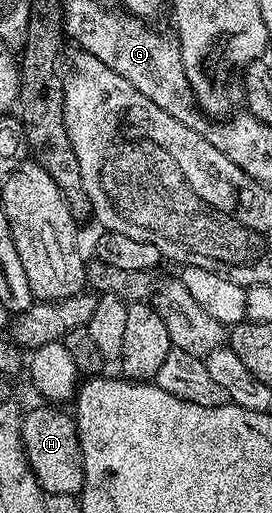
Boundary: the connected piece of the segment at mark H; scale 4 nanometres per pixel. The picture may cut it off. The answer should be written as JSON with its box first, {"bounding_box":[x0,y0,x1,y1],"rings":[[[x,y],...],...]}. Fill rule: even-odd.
{"bounding_box":[22,405,83,496],"rings":[[[41,405],[29,412],[27,410],[22,417],[22,442],[27,462],[46,495],[79,496],[83,491],[83,462],[74,419],[57,410],[58,407]]]}

